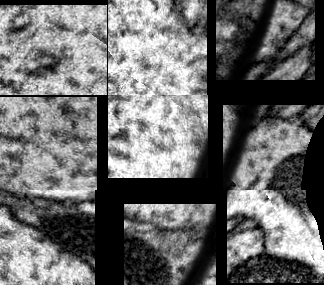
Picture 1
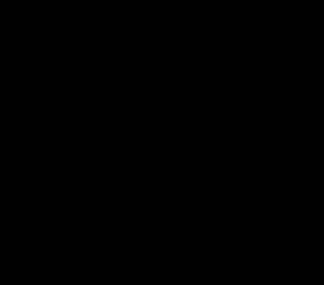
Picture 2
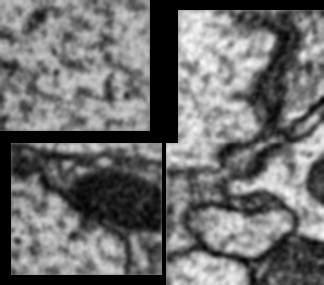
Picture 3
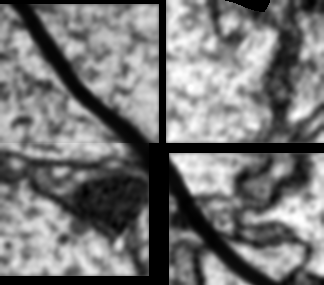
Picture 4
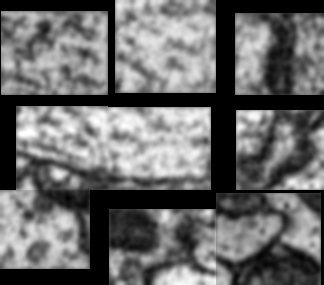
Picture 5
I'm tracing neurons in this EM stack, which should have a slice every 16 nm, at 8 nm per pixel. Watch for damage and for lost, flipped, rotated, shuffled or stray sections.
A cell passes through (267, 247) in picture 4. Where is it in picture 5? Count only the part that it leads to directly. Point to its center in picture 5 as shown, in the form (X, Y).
(236, 240)

